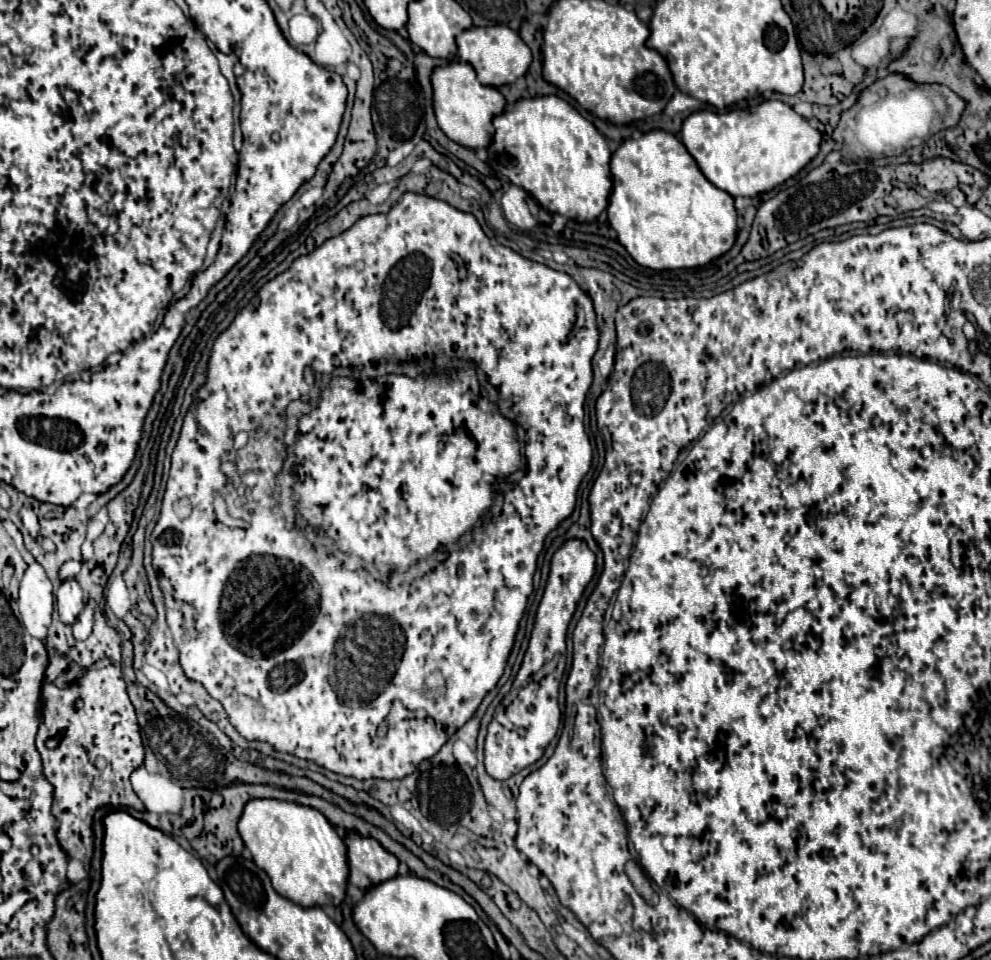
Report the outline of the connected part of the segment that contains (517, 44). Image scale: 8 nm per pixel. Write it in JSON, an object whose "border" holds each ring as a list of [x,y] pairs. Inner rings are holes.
{"border":[[[473,26],[459,32],[455,40],[457,40],[461,60],[469,62],[475,68],[479,82],[485,86],[511,84],[519,76],[523,76],[531,64],[531,50],[519,38],[519,34],[507,26],[485,26],[485,28]]]}

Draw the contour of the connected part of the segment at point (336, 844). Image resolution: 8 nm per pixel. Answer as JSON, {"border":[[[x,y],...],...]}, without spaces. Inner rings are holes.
{"border":[[[255,798],[245,804],[237,828],[255,864],[269,874],[283,898],[299,906],[341,904],[347,890],[347,848],[321,812],[295,802]]]}

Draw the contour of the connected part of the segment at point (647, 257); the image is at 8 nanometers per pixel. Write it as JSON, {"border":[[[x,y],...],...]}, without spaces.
{"border":[[[649,130],[641,138],[627,138],[611,156],[613,190],[607,206],[607,220],[631,258],[651,270],[679,270],[705,266],[725,254],[737,234],[737,210],[733,198],[711,184],[699,170],[683,142],[665,130]]]}

